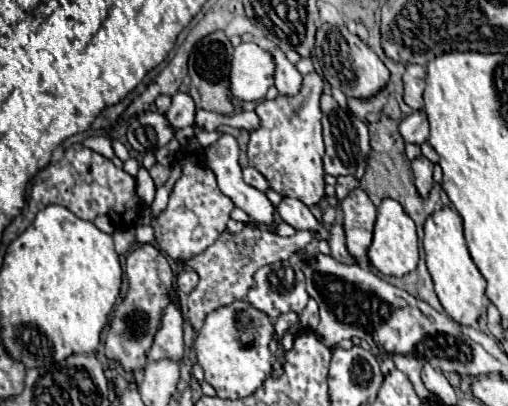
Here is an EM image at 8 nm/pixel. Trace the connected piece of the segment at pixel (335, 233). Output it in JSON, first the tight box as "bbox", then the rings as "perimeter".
{"bbox":[329,225,357,265],"perimeter":[[[333,225],[333,227],[331,227],[329,247],[331,247],[331,257],[337,259],[339,263],[345,263],[345,265],[355,265],[355,263],[357,263],[355,257],[347,251],[345,233],[343,233],[343,227],[341,227],[341,225]]]}

